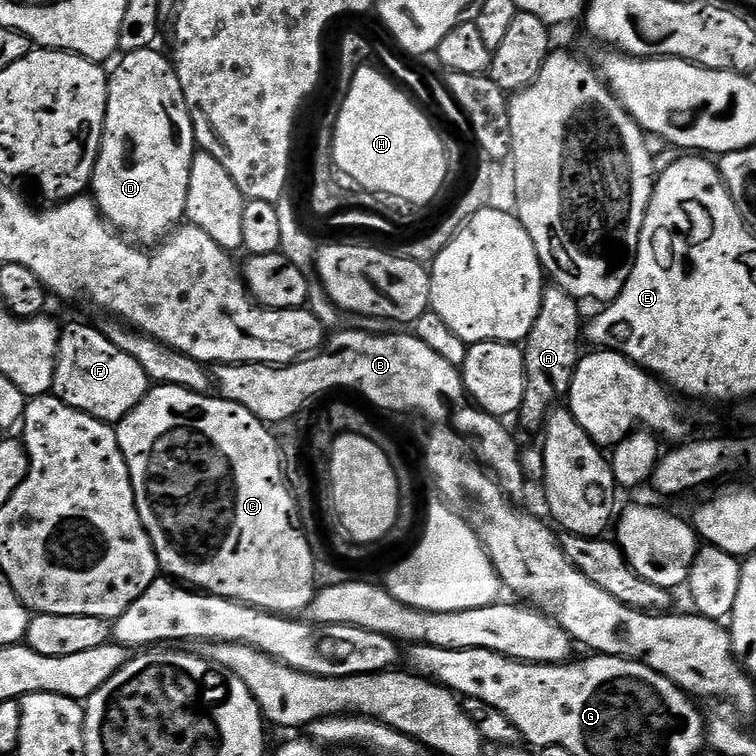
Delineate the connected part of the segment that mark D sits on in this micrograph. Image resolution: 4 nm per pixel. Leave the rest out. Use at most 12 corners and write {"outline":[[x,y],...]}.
{"outline":[[119,57],[90,195],[144,246],[185,219],[197,154],[176,65]]}

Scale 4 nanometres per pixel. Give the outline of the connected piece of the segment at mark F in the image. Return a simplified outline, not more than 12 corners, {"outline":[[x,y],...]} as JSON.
{"outline":[[99,327],[61,331],[51,395],[115,426],[146,370]]}

